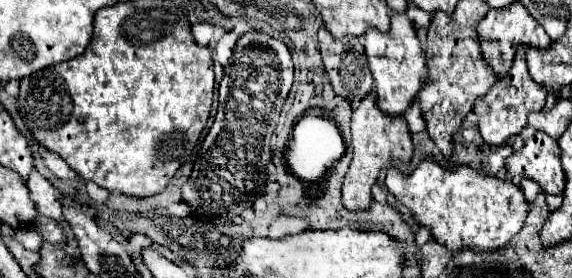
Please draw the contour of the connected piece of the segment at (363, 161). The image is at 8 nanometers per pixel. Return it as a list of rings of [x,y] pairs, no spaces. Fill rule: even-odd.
[[[370,92],[360,100],[358,108],[352,114],[352,146],[354,146],[354,156],[352,156],[352,164],[344,178],[342,202],[348,210],[364,210],[368,208],[372,200],[372,186],[380,170],[390,160],[410,162],[412,152],[414,152],[412,134],[408,130],[406,118],[386,116],[380,108],[376,108],[376,92]]]

